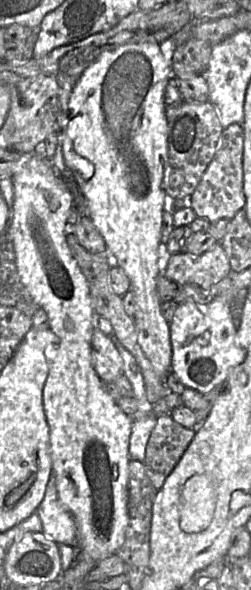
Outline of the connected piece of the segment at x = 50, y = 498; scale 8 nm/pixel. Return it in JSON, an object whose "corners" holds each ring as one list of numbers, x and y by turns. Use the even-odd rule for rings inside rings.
{"corners":[[51,474,44,498,37,508,42,522,42,532,57,544,77,547,77,526,71,513,61,504]]}

